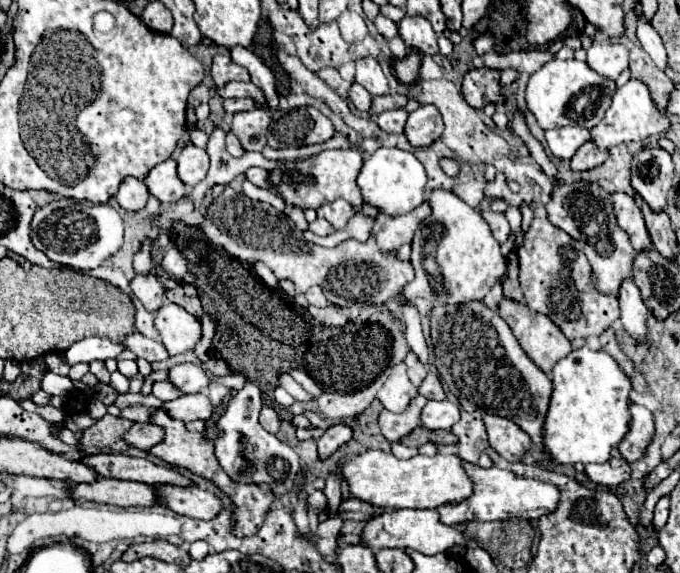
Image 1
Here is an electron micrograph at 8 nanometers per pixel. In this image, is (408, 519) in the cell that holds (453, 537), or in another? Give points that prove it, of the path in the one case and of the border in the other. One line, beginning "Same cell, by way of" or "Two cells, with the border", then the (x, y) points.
Same cell, by way of (425, 540)

